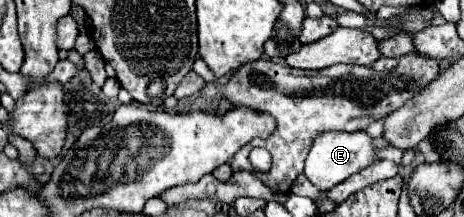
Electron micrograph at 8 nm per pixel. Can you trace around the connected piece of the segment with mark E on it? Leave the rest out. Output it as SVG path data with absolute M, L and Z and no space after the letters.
M324 132L320 138L314 140L314 144L308 152L306 168L304 168L306 178L322 192L334 188L336 184L340 184L348 176L352 176L352 174L356 174L356 172L360 172L360 170L378 162L378 158L376 158L378 148L372 142L374 142L374 138L368 136L366 132L352 132L352 134Z

